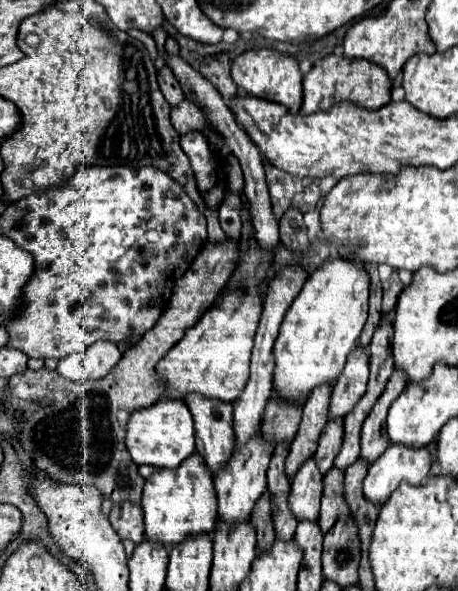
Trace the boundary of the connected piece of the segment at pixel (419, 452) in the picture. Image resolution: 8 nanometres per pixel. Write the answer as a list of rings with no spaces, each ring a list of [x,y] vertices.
[[[388,445],[388,449],[378,457],[364,479],[364,495],[368,501],[374,501],[378,505],[384,505],[386,499],[392,495],[392,491],[402,483],[402,479],[410,479],[410,485],[420,485],[430,473],[430,451],[426,447],[420,449],[408,449],[408,447],[394,447]]]

